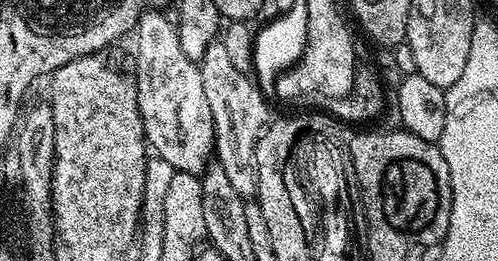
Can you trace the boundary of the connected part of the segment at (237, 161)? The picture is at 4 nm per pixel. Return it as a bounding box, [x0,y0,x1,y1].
[199,38,270,198]

